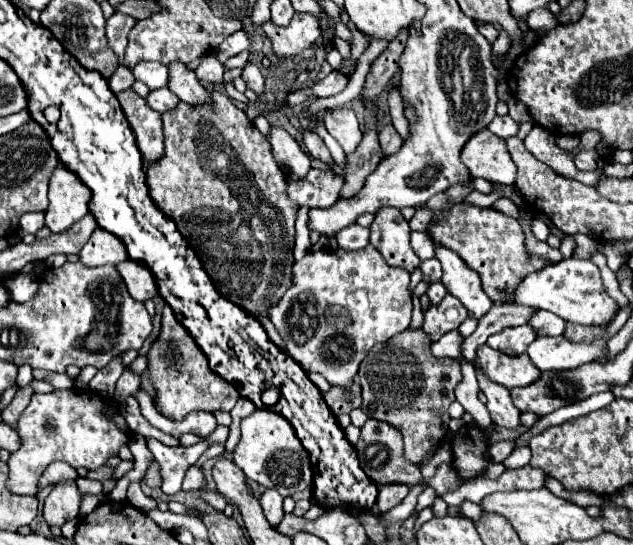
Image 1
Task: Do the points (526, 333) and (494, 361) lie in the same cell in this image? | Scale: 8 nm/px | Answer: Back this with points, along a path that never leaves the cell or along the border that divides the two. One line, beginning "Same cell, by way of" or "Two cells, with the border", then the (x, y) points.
Two cells, with the border (487, 343), (487, 345), (494, 348), (494, 350), (504, 352), (504, 354), (507, 354), (508, 356), (519, 356), (520, 354), (527, 353)

